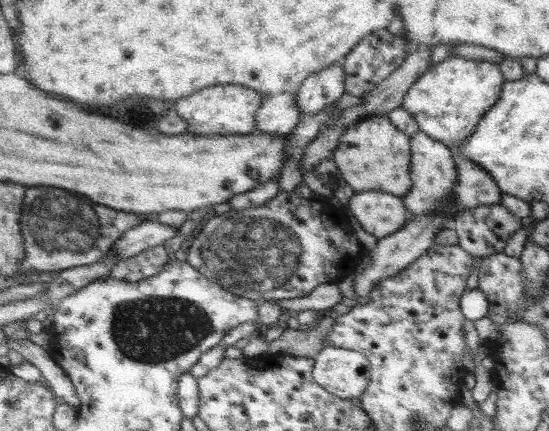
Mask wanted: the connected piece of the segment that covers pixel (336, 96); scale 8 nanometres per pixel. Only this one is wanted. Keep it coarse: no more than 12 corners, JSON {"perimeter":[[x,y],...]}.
{"perimeter":[[340,60],[312,74],[297,92],[302,118],[346,94]]}

